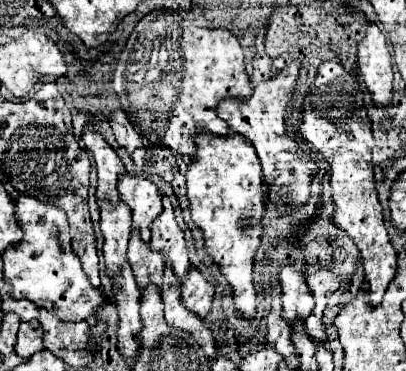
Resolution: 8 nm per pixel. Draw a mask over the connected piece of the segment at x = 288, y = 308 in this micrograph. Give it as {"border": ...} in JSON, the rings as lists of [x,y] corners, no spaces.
{"border":[[[287,265],[279,273],[281,293],[283,293],[283,311],[281,317],[293,325],[295,321],[305,321],[315,307],[313,295],[305,283],[305,277],[295,271],[293,265]]]}

